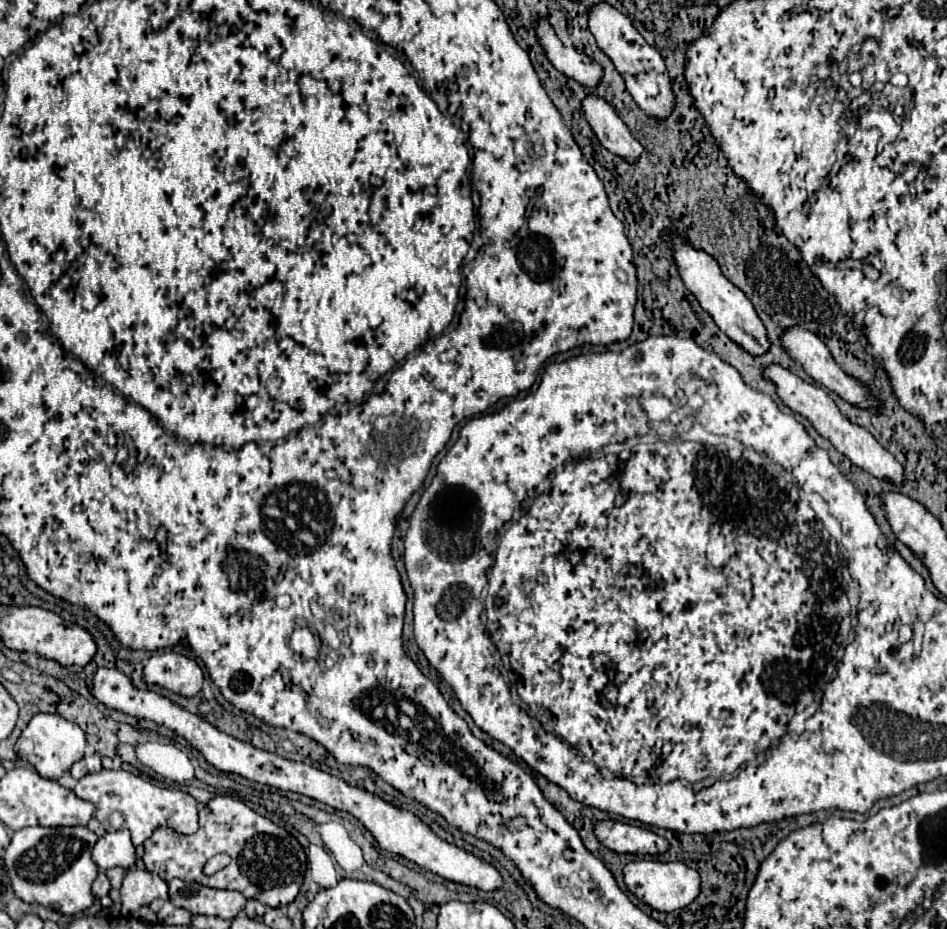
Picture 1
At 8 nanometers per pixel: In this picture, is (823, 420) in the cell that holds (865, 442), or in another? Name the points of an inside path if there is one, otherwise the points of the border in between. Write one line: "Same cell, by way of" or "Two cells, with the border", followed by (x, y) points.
Same cell, by way of (827, 417)

